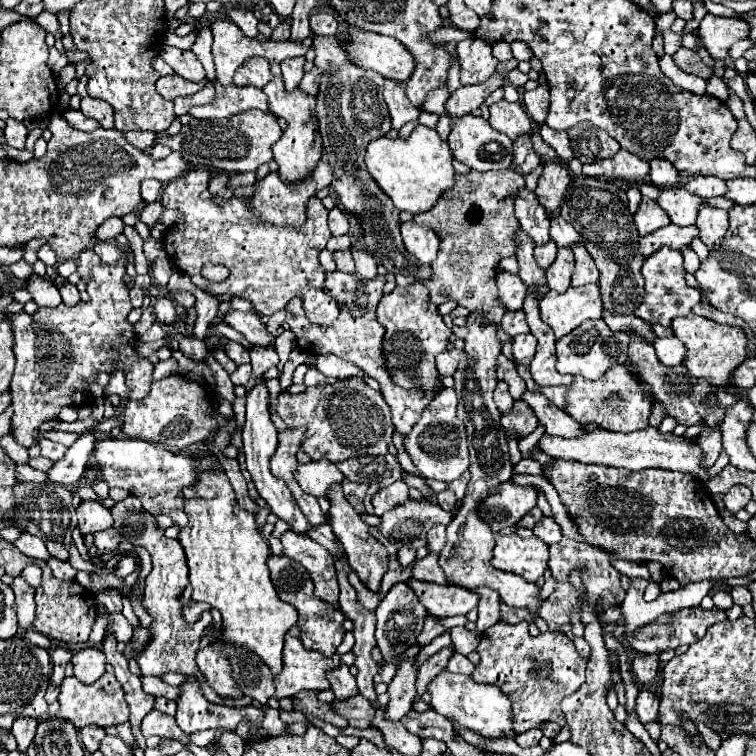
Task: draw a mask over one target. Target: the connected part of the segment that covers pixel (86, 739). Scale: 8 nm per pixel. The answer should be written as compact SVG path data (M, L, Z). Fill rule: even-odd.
M88 724L84 728L80 728L80 736L82 736L82 744L84 748L92 754L98 750L100 746L100 740L106 736L106 730L102 726L96 726L96 724Z

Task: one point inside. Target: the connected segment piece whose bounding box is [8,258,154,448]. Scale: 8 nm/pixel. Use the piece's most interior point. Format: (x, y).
(56, 349)

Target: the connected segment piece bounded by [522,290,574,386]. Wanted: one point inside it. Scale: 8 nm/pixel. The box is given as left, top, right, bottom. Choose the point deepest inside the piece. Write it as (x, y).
(543, 367)

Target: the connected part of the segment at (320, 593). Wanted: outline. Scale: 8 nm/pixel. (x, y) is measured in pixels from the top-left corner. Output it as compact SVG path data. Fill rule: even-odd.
M286 530L282 536L284 554L300 562L314 582L314 594L334 606L338 606L338 580L332 554L316 544L310 536L296 536L292 530Z

